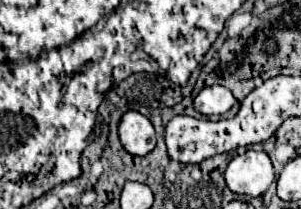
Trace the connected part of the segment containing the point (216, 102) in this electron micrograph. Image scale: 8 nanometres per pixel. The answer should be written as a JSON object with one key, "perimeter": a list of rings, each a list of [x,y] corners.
{"perimeter":[[[208,86],[202,88],[196,98],[194,98],[194,110],[204,114],[204,116],[212,116],[212,114],[224,114],[232,108],[234,104],[234,96],[228,88],[224,86]]]}

